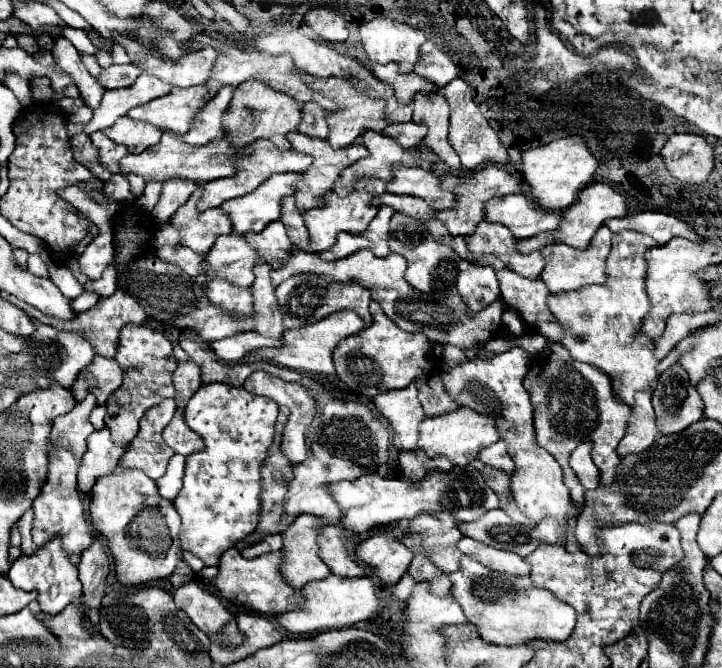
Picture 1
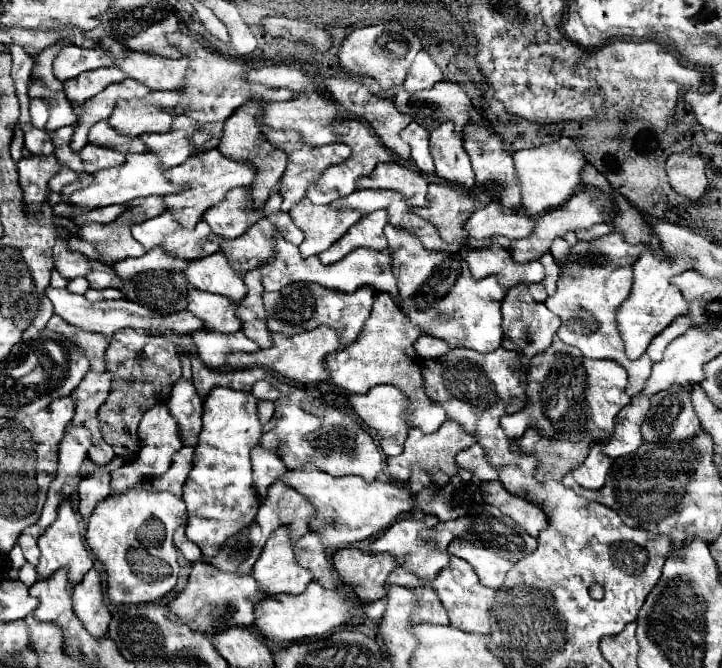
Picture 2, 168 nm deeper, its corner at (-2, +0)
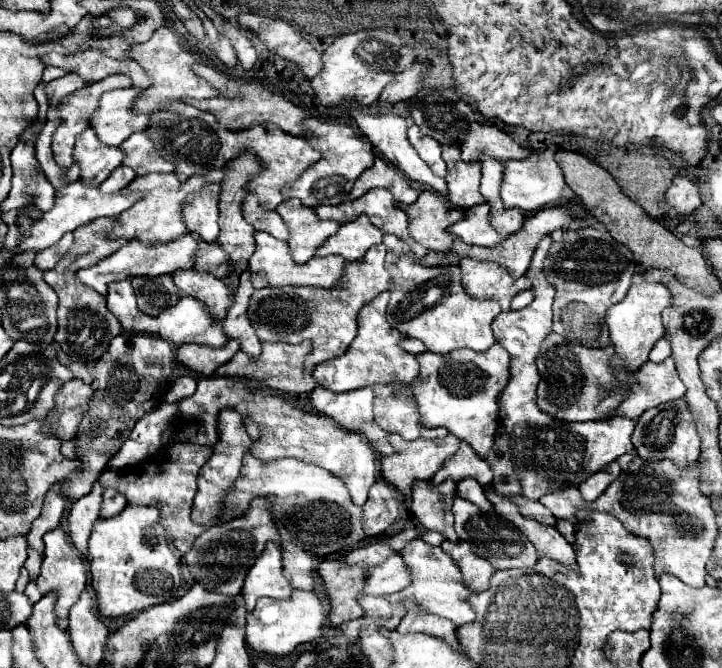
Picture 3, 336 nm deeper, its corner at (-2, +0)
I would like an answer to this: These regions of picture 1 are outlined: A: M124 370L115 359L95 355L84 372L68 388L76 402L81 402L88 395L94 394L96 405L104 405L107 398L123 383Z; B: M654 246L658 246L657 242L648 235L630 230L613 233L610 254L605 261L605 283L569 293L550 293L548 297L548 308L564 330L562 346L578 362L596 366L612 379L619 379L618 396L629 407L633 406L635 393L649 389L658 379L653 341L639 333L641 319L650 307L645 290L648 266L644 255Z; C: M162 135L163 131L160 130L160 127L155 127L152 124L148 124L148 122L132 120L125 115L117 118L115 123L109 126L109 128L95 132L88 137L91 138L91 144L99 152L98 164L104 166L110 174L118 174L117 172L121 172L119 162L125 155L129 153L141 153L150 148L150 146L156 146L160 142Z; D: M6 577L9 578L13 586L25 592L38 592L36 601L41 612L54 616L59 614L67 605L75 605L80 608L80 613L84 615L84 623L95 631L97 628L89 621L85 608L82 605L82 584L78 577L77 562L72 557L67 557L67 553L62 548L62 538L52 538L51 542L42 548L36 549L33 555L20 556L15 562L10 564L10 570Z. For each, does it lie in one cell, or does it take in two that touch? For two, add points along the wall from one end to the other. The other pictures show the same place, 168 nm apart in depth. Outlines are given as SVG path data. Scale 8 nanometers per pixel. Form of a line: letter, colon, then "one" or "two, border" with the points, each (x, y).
A: one
B: one
C: two, border (101, 131), (117, 143), (124, 145), (129, 152)
D: one

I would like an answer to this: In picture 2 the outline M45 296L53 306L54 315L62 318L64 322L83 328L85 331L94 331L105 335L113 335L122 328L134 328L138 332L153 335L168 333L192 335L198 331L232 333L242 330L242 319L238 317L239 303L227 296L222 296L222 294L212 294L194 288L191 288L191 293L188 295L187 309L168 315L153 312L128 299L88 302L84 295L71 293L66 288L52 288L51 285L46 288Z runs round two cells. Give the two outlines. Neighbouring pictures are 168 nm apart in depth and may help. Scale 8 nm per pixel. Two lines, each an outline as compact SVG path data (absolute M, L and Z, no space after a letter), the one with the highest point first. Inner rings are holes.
M49 285L45 290L45 296L50 300L54 309L54 315L59 316L71 325L83 328L85 331L94 331L105 335L113 335L122 328L134 328L138 332L164 335L175 333L179 335L194 334L198 331L206 331L202 318L195 316L190 310L182 310L173 314L159 314L128 299L100 300L88 302L84 295L74 294L66 288L52 288Z
M191 288L187 310L202 318L206 331L232 333L242 330L238 317L239 303L234 299Z

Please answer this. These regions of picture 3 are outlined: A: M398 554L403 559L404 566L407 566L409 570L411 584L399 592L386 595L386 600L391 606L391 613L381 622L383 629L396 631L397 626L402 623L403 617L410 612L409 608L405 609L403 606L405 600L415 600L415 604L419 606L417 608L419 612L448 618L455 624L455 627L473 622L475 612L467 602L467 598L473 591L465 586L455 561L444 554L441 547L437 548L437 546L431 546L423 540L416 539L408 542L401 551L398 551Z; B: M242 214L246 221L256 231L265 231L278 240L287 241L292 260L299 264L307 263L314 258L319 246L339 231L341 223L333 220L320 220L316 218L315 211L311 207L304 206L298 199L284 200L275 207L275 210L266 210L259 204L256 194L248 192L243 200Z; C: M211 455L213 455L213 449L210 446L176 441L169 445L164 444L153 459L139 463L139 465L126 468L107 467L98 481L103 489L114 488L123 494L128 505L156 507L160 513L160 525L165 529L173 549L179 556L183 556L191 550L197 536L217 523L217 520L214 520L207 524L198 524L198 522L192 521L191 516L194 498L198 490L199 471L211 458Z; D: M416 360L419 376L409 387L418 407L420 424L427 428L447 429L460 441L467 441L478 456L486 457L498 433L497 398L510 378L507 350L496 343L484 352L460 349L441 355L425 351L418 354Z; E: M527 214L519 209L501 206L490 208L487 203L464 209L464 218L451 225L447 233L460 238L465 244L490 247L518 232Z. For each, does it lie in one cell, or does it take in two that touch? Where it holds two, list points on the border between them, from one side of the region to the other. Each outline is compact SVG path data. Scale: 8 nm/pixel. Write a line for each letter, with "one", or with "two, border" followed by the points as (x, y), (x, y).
A: one
B: two, border (273, 210), (286, 225), (288, 238), (285, 240)
C: one
D: one
E: two, border (490, 208), (490, 225), (503, 238)

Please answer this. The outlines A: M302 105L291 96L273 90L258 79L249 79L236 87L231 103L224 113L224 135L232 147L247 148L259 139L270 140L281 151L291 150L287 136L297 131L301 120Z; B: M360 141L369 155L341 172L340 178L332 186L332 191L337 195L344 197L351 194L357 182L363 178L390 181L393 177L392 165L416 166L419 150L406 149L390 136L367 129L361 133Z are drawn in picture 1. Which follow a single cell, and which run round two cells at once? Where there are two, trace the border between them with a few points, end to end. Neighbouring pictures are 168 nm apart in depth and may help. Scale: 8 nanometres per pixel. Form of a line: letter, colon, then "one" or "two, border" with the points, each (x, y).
A: one
B: one

